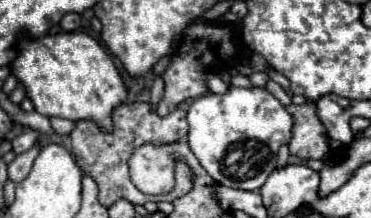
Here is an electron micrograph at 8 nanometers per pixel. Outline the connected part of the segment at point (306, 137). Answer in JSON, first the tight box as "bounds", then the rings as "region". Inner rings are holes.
{"bounds":[286,102,330,158],"region":[[[312,102],[296,106],[286,106],[294,118],[294,130],[290,138],[290,154],[300,158],[324,158],[330,152],[330,144],[324,138],[324,126],[316,116],[316,106]]]}

